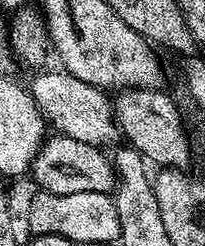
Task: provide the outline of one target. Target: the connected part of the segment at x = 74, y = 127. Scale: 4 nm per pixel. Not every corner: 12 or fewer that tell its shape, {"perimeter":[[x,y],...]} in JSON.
{"perimeter":[[71,72],[29,83],[58,134],[102,147],[118,140],[110,96]]}

